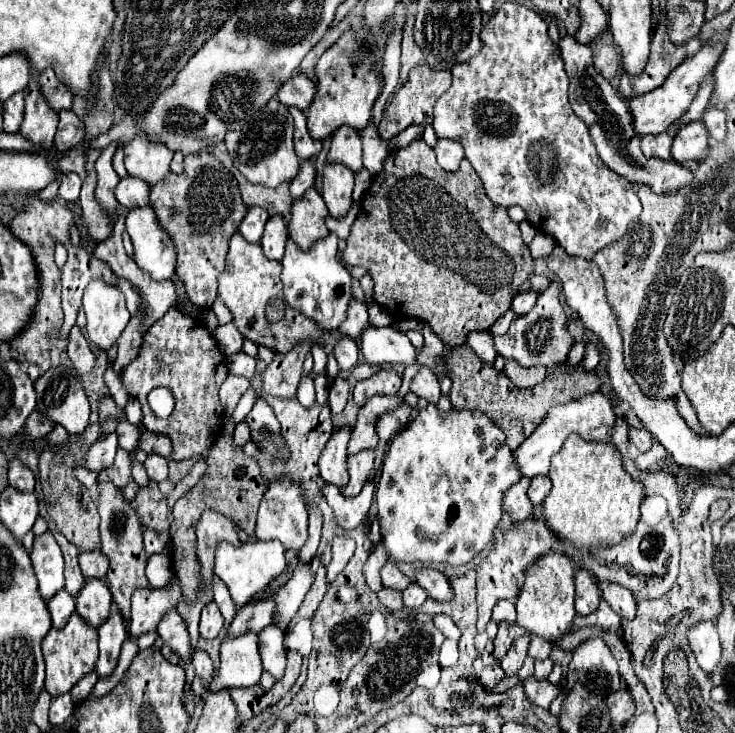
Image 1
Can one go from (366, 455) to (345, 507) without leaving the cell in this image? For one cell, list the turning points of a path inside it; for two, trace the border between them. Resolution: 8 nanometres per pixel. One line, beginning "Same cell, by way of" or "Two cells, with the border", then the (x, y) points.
Two cells, with the border (339, 488), (341, 494), (344, 494), (346, 497), (355, 497), (357, 494), (361, 493), (361, 490), (363, 489), (365, 482), (367, 480), (370, 480)

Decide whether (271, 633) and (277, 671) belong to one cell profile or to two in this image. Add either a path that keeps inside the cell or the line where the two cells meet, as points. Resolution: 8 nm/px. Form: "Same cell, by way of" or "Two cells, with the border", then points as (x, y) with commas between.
Same cell, by way of (272, 652)

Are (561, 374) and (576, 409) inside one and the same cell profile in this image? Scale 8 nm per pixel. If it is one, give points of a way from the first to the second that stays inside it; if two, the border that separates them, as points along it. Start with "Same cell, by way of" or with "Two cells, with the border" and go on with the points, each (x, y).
Two cells, with the border (529, 437), (540, 426), (540, 423), (545, 420), (551, 408), (566, 404), (571, 400), (581, 399), (587, 394), (594, 394), (599, 391)

